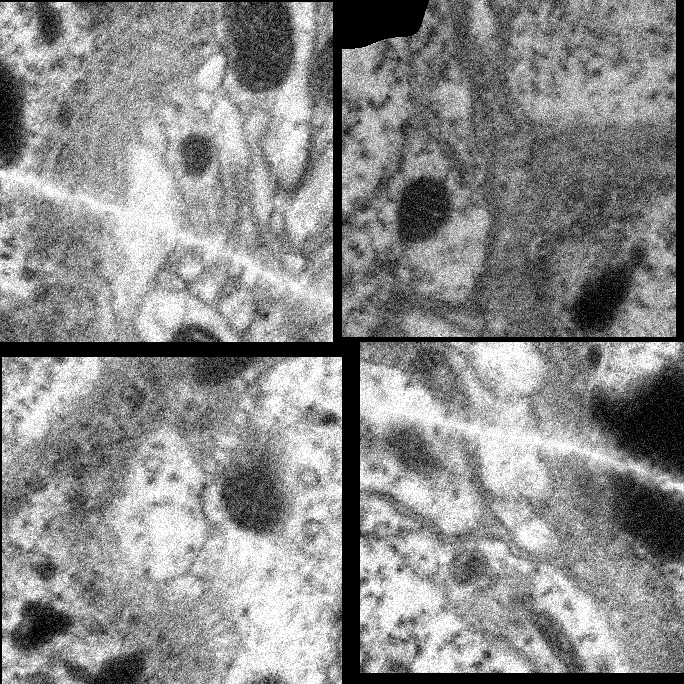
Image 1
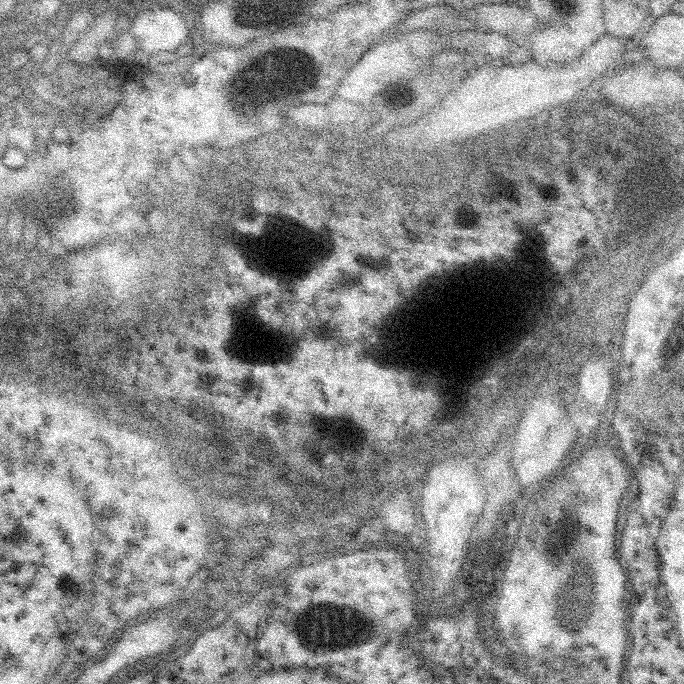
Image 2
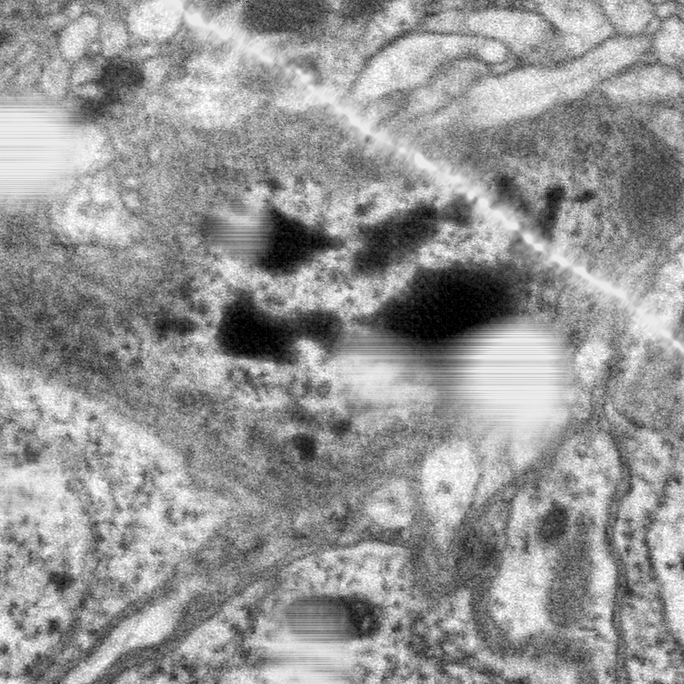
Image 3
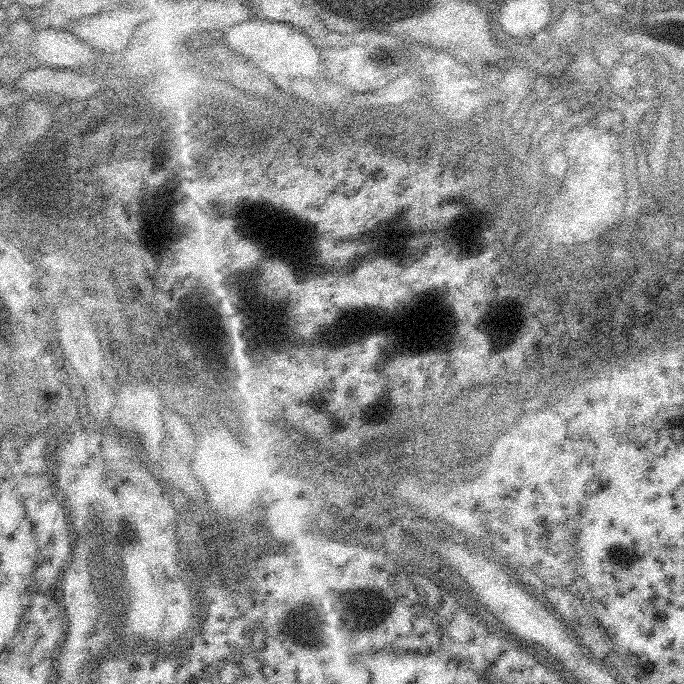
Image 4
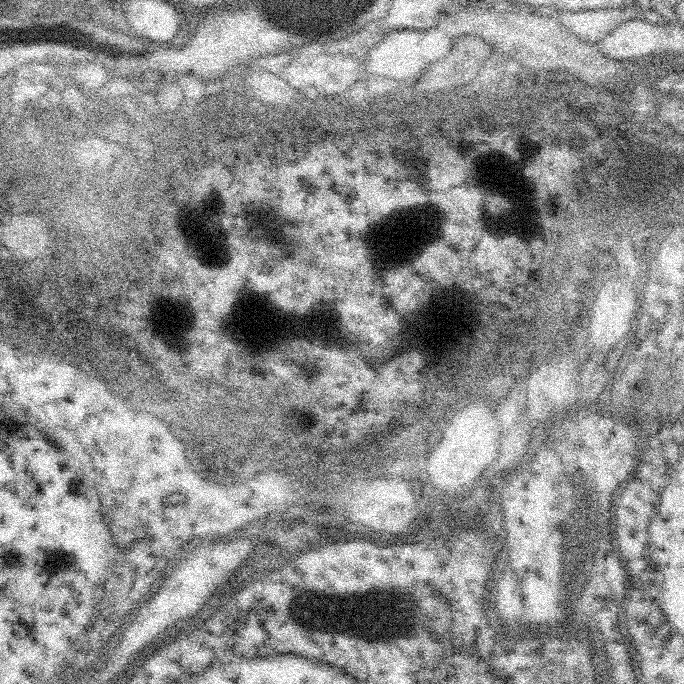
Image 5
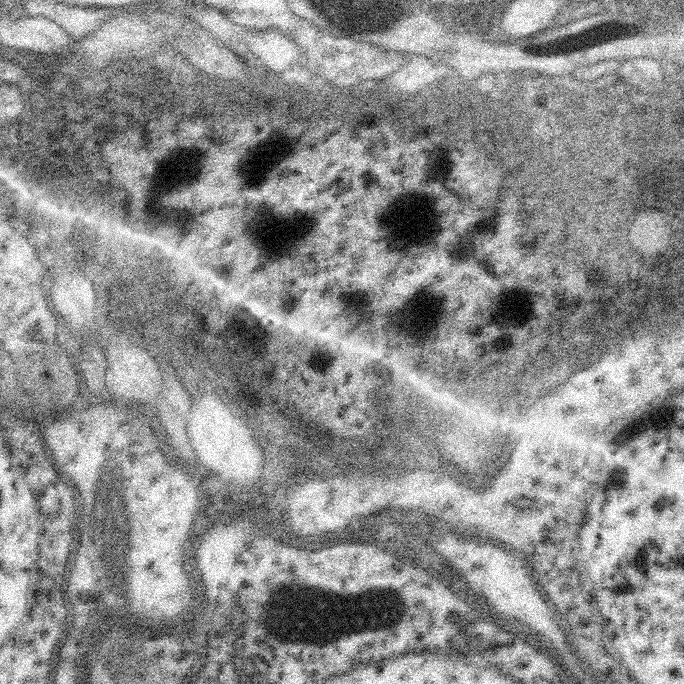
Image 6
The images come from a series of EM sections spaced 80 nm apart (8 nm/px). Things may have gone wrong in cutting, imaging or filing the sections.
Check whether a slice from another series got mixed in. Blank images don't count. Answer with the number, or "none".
none

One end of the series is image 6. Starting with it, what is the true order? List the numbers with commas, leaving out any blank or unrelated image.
6, 5, 4, 3, 2, 1

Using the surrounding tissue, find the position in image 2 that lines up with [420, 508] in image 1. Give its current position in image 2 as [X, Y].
[615, 518]

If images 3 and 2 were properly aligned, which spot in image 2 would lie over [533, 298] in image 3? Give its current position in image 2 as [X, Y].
[539, 303]

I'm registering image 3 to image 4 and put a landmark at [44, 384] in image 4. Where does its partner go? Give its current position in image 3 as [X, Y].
[635, 372]

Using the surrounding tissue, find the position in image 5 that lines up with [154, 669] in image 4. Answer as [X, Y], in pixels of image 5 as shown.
[531, 662]

